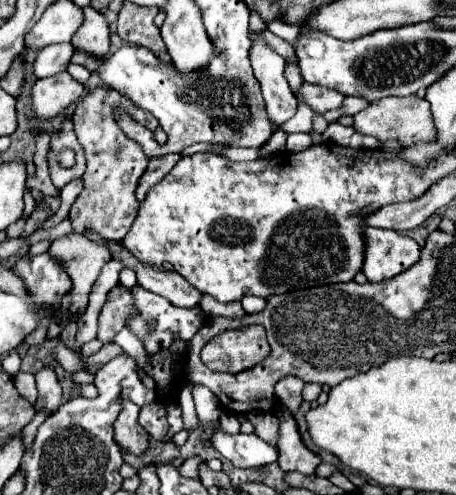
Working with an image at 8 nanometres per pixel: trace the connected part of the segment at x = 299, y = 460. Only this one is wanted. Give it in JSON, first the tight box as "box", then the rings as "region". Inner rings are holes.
{"box":[278,414,320,474],"region":[[[290,414],[286,420],[280,420],[280,442],[278,442],[278,464],[284,472],[298,470],[302,474],[314,474],[314,468],[320,464],[320,458],[312,454],[300,440],[296,420]]]}

